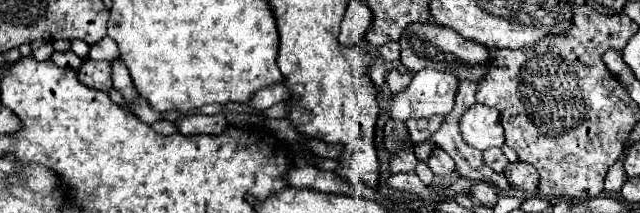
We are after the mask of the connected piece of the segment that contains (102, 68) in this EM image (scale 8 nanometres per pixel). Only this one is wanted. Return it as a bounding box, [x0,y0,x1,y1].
[77,59,113,93]

